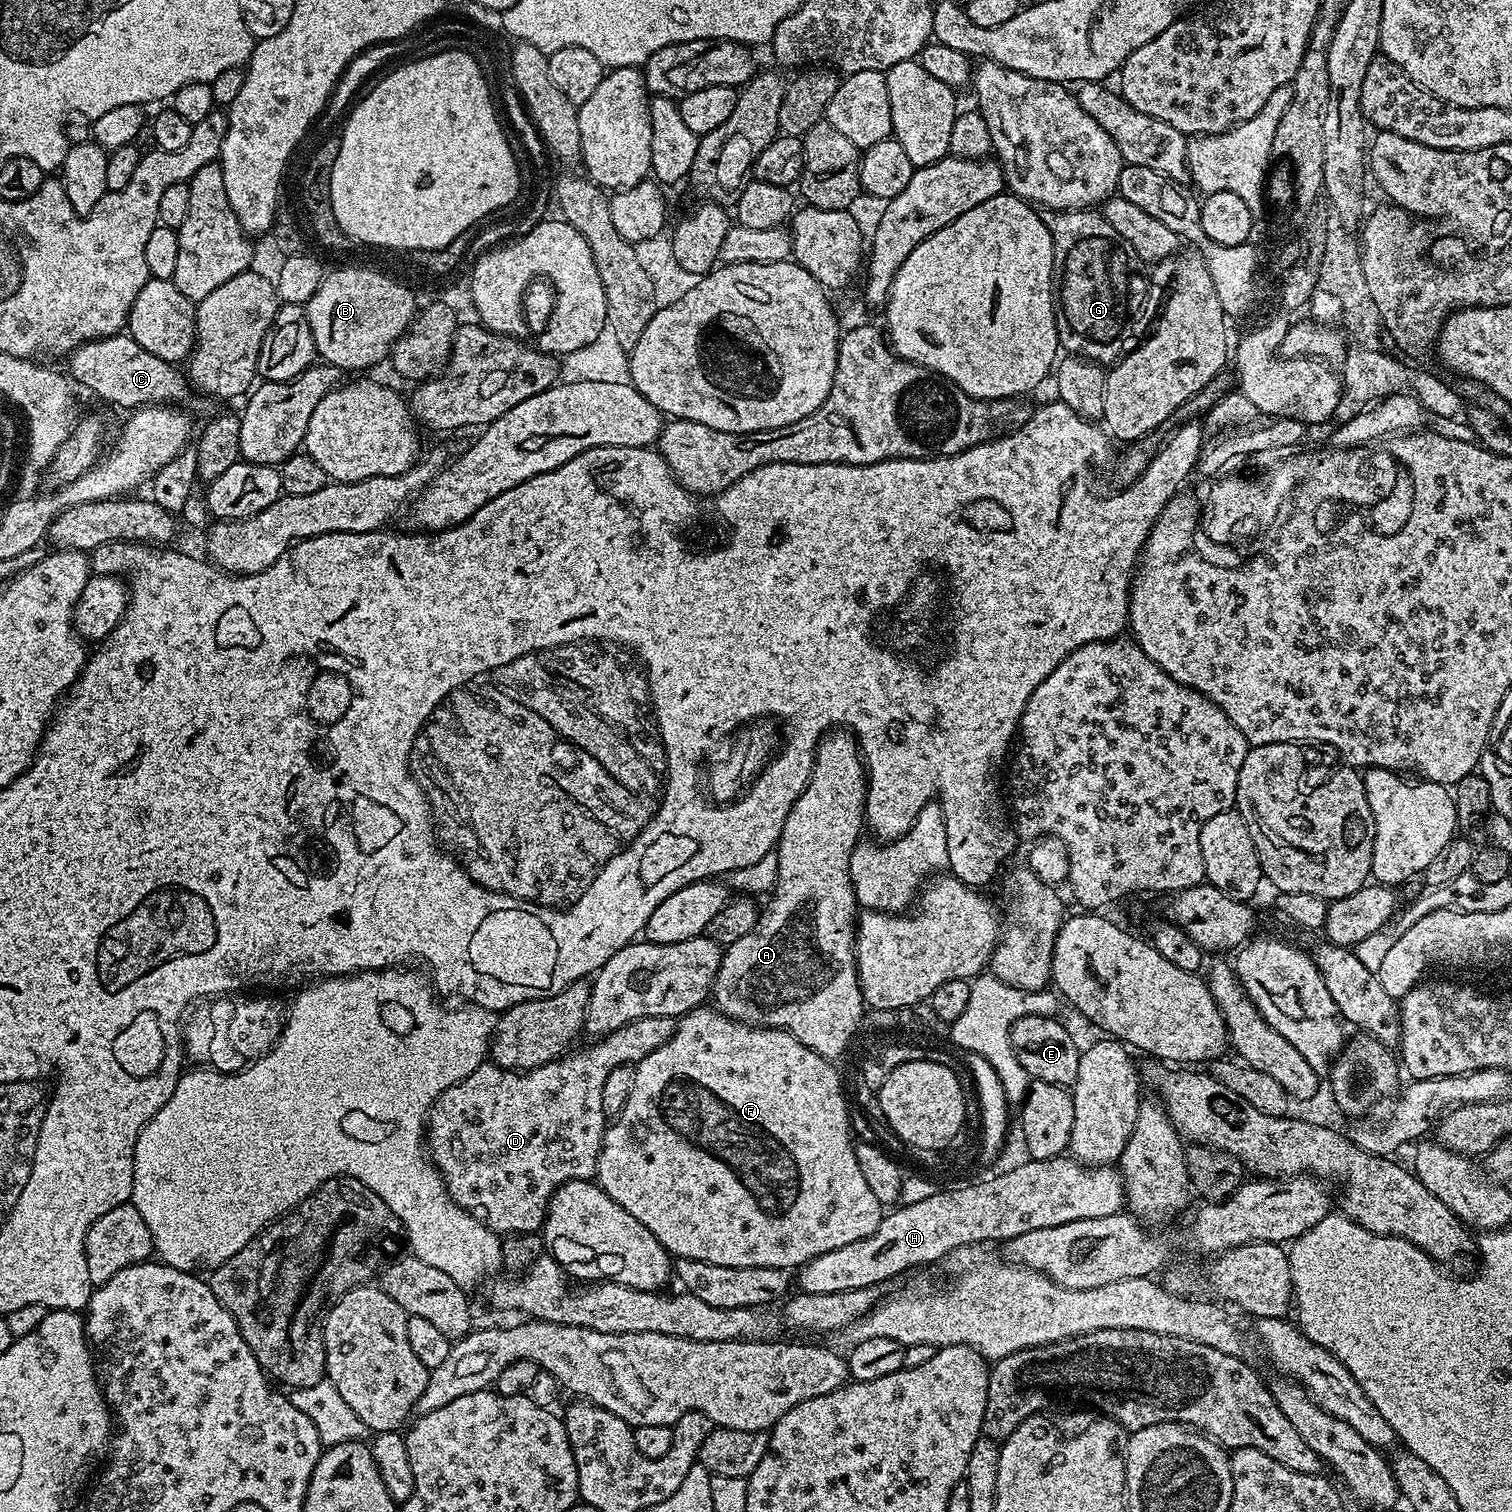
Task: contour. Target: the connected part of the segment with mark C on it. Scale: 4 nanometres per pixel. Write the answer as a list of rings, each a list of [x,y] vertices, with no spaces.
[[[127,334],[92,340],[74,349],[66,363],[67,371],[77,385],[80,383],[100,399],[127,410],[150,404],[180,406],[190,389],[187,375],[177,365],[158,358],[158,354],[150,354],[150,350],[142,350],[142,346],[138,346],[138,342]]]

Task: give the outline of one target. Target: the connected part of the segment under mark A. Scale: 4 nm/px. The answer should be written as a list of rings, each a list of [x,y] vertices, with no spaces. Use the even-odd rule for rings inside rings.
[[[833,730],[827,733],[816,748],[816,757],[812,763],[812,773],[808,779],[808,784],[802,790],[798,802],[794,802],[794,806],[786,818],[786,826],[782,826],[780,841],[778,841],[774,849],[778,856],[778,878],[772,897],[776,897],[768,905],[763,905],[758,922],[754,926],[754,930],[750,930],[750,934],[742,934],[742,938],[738,938],[738,942],[727,945],[723,949],[718,974],[715,982],[712,983],[710,993],[711,999],[713,1001],[716,999],[714,1001],[715,1007],[723,1012],[725,1016],[735,1020],[755,1022],[757,1025],[769,1028],[781,1028],[794,1038],[798,1038],[798,1042],[802,1042],[802,1046],[814,1050],[818,1055],[824,1056],[831,1061],[835,1061],[836,1056],[842,1055],[847,1050],[848,1043],[851,1042],[852,1035],[855,1034],[856,1027],[859,1026],[864,1012],[866,1016],[864,995],[860,989],[860,971],[856,969],[858,905],[852,879],[850,878],[850,858],[852,857],[852,851],[856,849],[856,845],[861,843],[862,836],[860,836],[860,831],[865,831],[866,828],[864,803],[867,797],[868,778],[864,770],[864,758],[860,755],[860,746],[856,737],[847,730]]]

